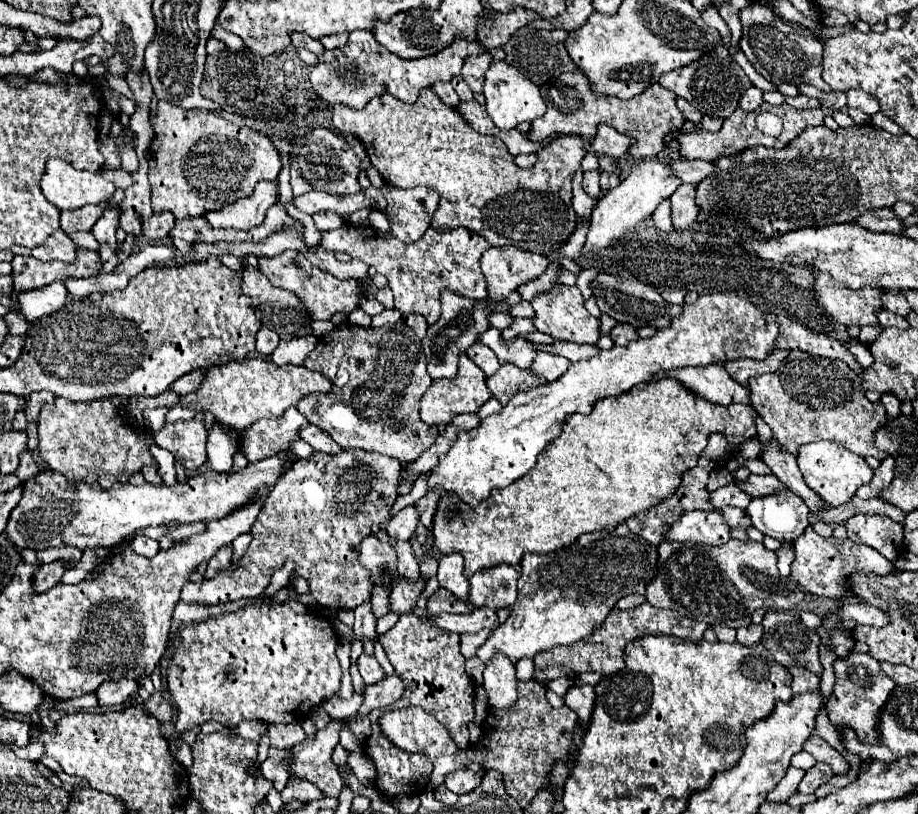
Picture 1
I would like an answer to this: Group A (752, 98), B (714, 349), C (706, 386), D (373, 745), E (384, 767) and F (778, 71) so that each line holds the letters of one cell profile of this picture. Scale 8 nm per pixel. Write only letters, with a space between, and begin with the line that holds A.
A
B
C
D E
F

